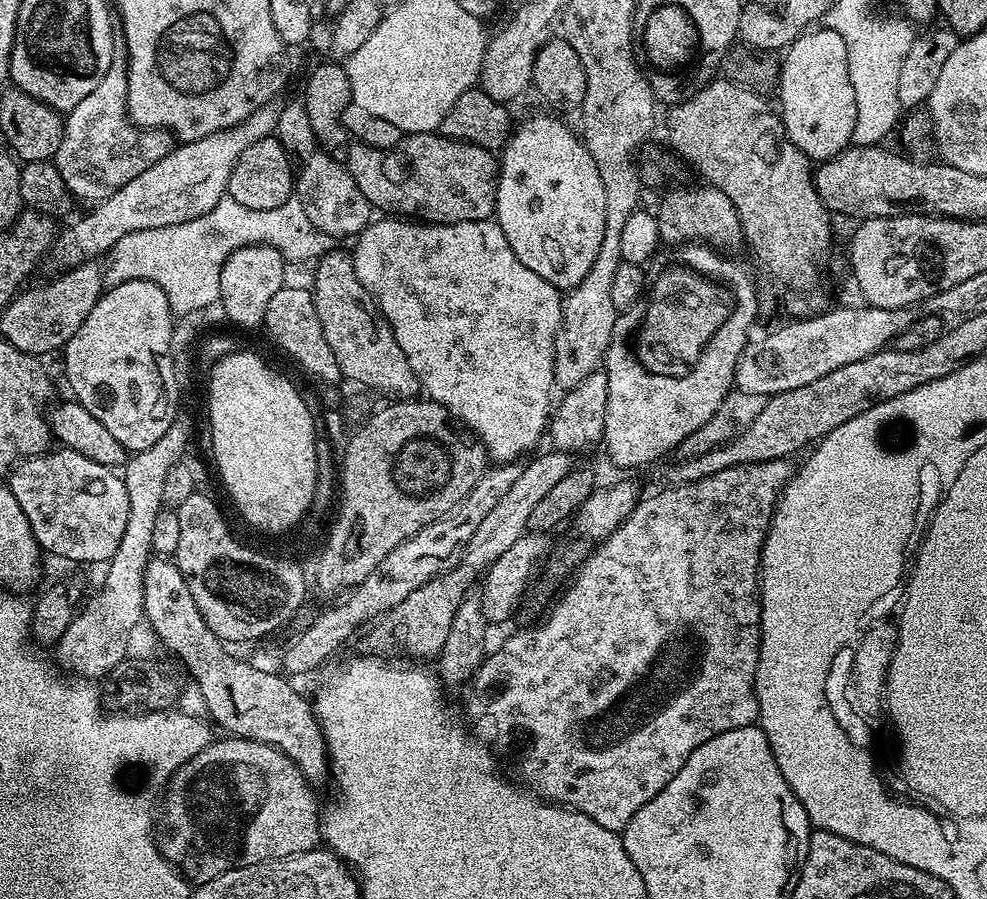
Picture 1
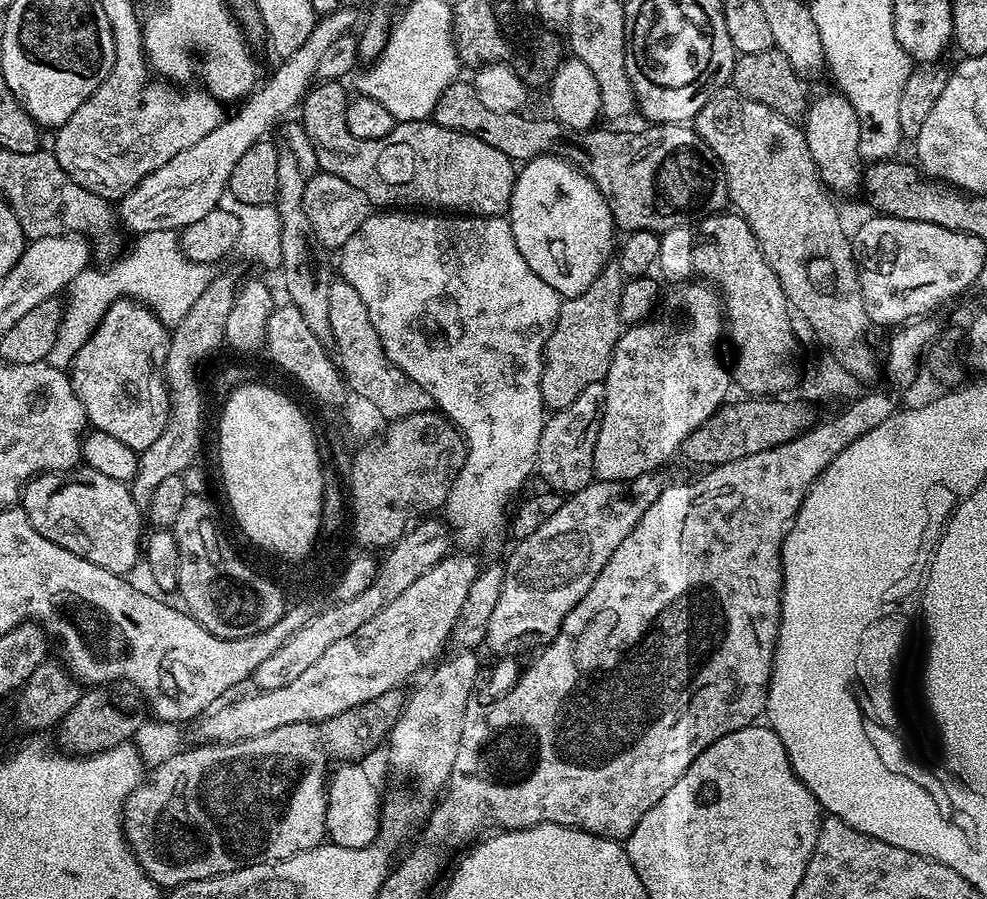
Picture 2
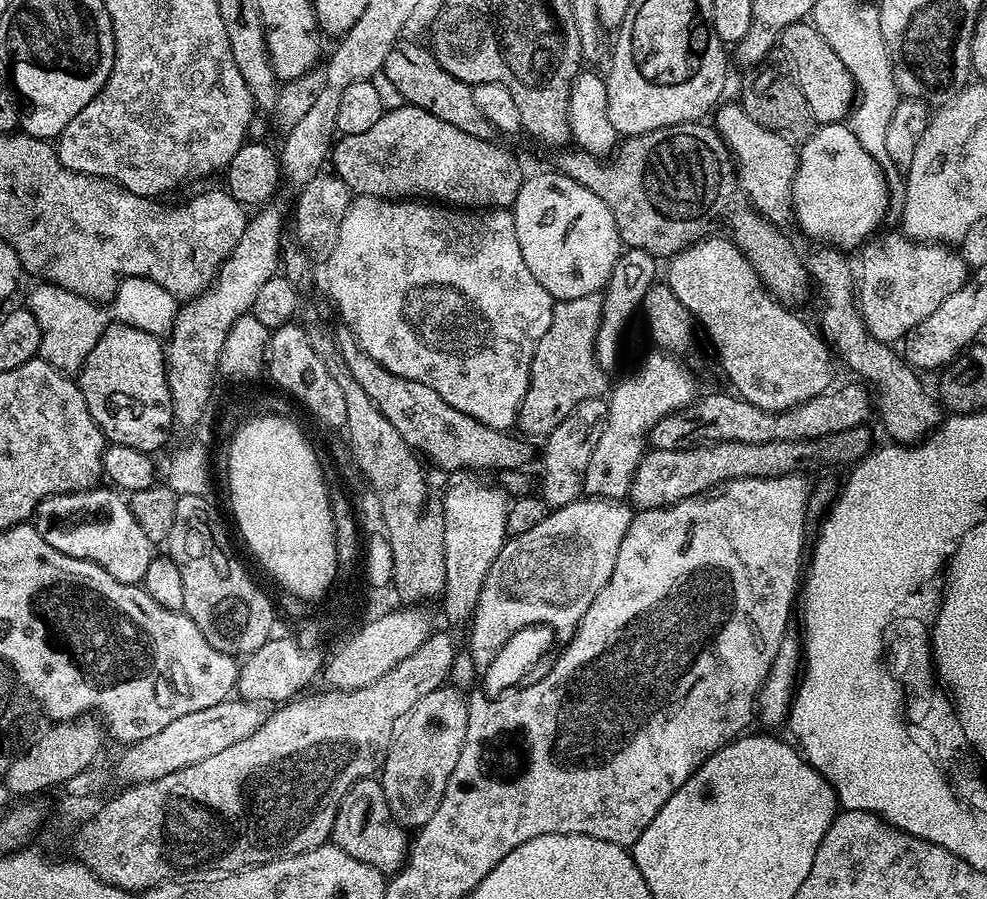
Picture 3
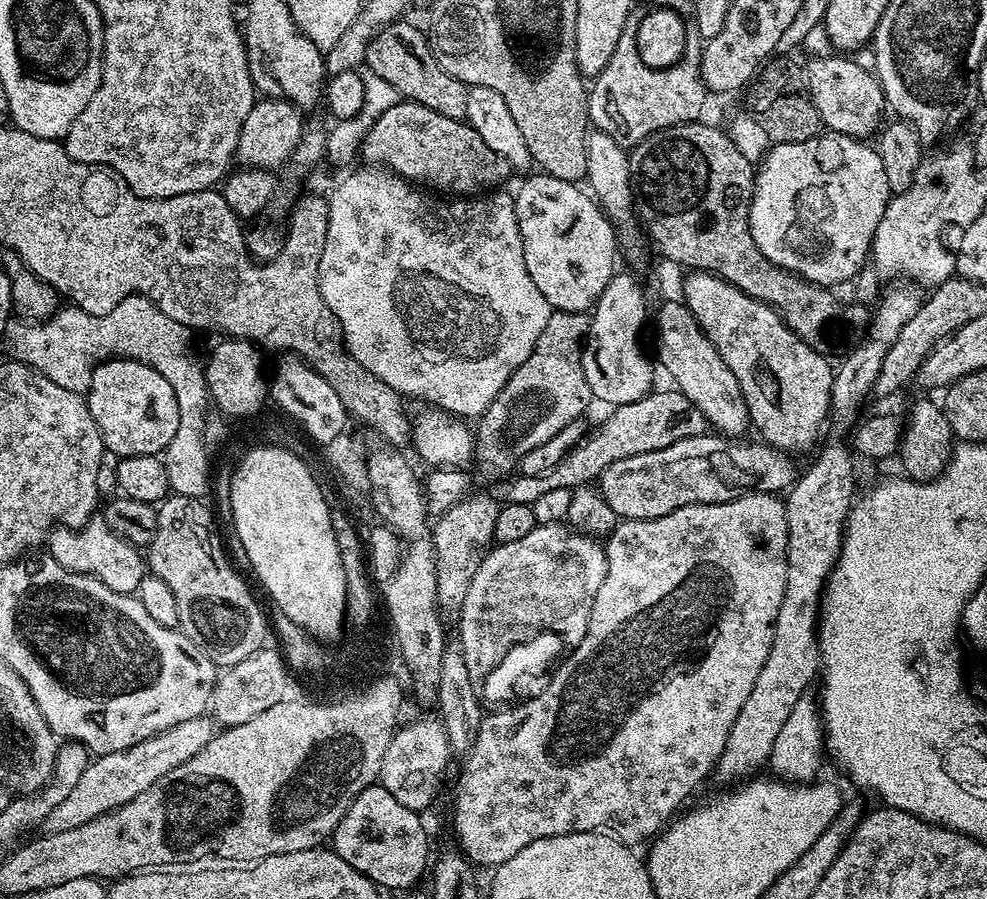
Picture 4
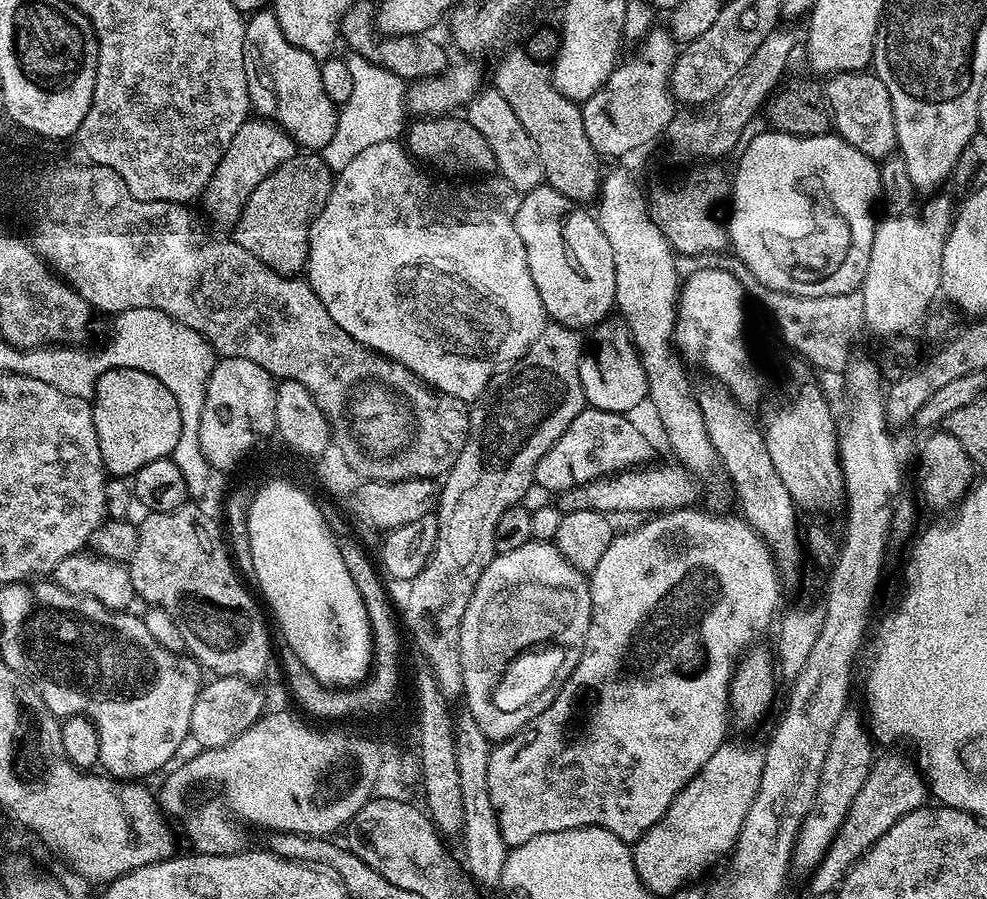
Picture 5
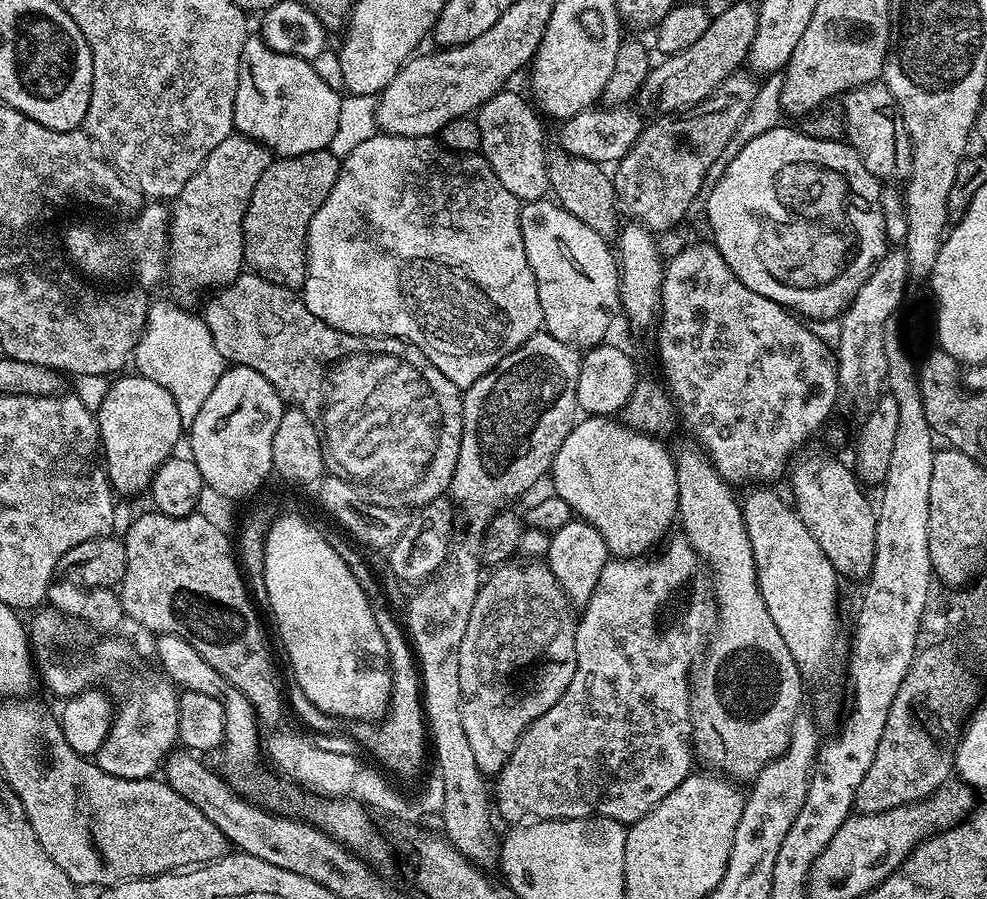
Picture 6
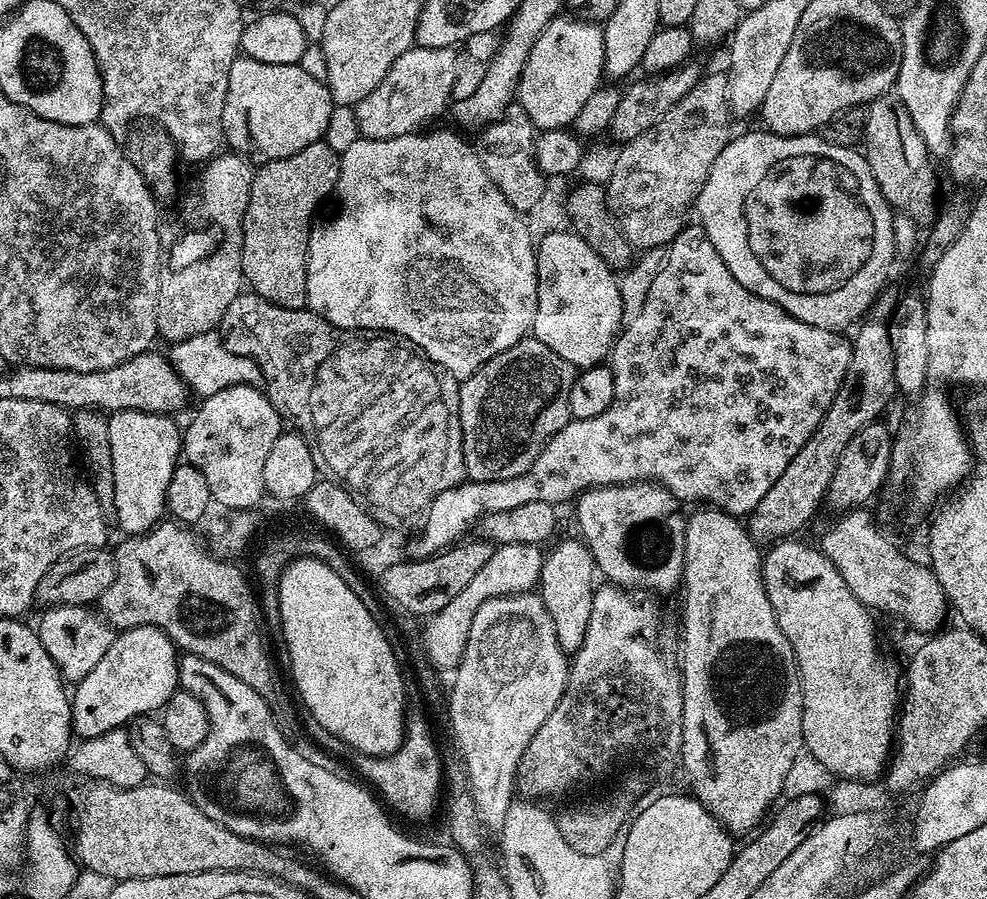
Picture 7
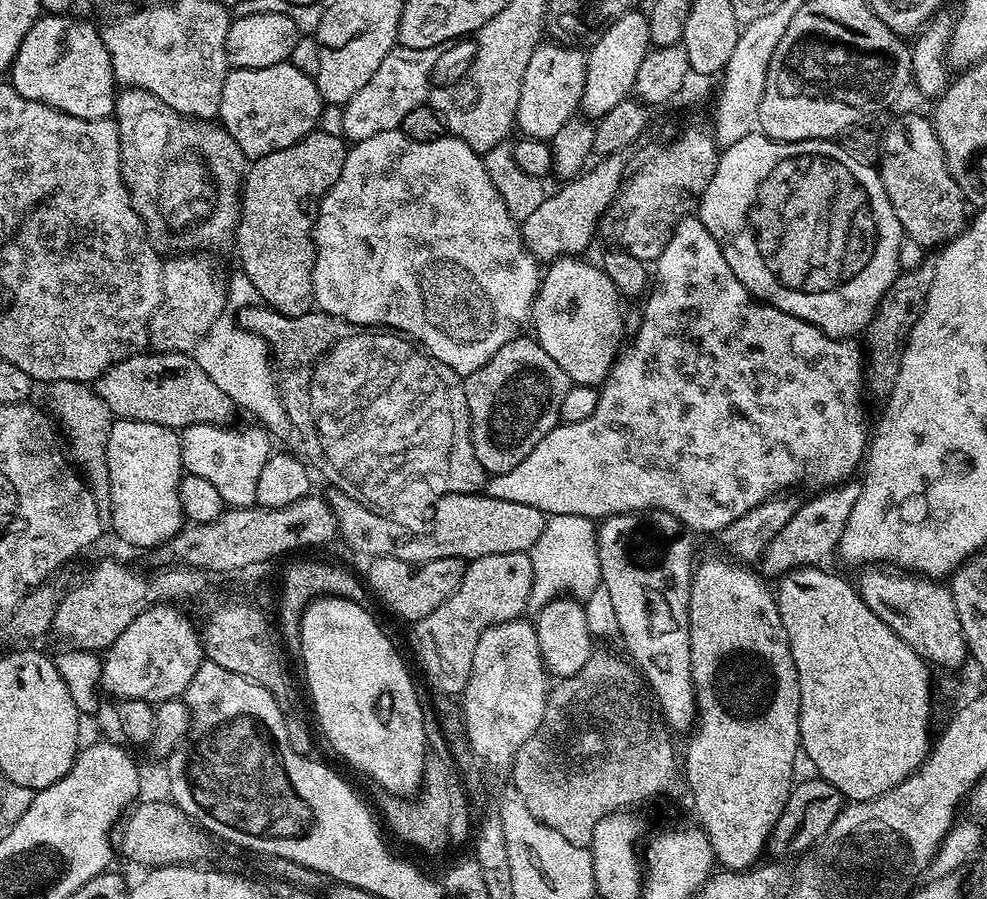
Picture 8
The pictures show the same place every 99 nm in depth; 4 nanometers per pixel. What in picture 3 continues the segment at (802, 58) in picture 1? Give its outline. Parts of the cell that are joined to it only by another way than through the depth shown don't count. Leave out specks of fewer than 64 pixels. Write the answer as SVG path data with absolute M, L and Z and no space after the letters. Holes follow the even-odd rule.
M847 123L821 124L799 145L796 177L792 183L792 215L794 224L810 239L820 240L816 242L836 250L859 249L881 227L880 219L889 211L888 198L883 170L862 148Z

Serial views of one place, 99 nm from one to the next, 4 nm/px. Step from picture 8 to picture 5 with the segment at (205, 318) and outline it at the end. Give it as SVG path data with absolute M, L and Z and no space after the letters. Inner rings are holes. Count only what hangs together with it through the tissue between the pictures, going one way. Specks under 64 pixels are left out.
M267 118L245 120L242 126L238 126L238 134L234 134L230 146L226 146L222 162L218 162L210 182L204 187L202 201L204 200L205 210L218 223L235 226L240 220L246 198L254 194L258 182L262 182L262 178L278 170L278 166L282 166L282 162L296 155L297 151L298 145L292 135L275 120Z

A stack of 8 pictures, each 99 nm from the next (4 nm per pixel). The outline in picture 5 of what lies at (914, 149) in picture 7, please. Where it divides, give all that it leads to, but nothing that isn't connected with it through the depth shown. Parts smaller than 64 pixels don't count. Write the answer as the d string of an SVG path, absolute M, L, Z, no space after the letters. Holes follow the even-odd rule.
M861 70L858 72L837 72L827 77L828 84L823 85L824 97L828 99L828 106L832 109L832 123L835 131L850 146L862 150L872 160L883 162L897 151L896 127L894 126L894 110L892 109L892 99L890 90L876 76L875 71Z

